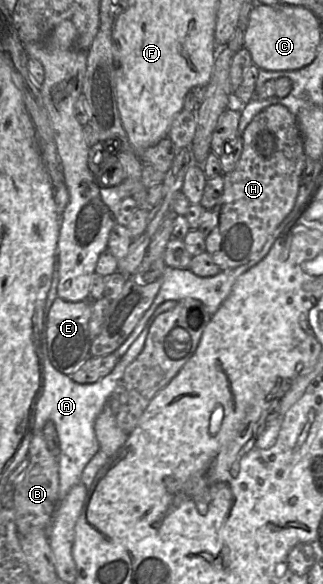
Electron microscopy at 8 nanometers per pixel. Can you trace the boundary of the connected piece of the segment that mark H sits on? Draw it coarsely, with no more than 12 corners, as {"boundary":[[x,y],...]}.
{"boundary":[[256,114],[223,174],[205,252],[248,263],[295,205],[307,161],[297,116]]}

